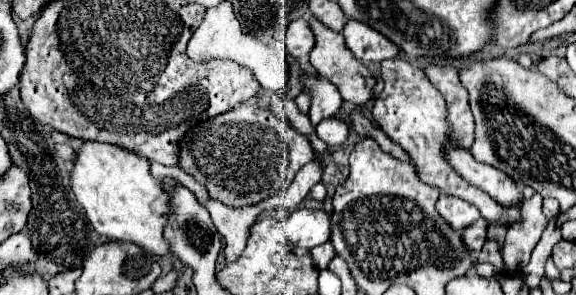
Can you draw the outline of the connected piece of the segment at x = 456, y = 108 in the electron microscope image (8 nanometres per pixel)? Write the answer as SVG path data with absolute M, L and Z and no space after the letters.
M432 65L426 69L430 81L438 87L448 103L448 121L452 123L454 137L466 149L474 143L474 117L468 103L468 91L462 87L458 71L450 65Z

